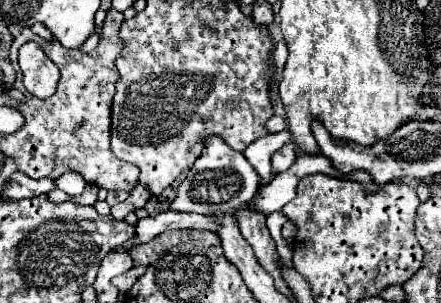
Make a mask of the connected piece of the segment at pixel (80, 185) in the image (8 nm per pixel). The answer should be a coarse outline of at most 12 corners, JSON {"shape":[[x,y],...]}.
{"shape":[[66,171],[56,179],[56,187],[72,197],[84,191],[84,177]]}

